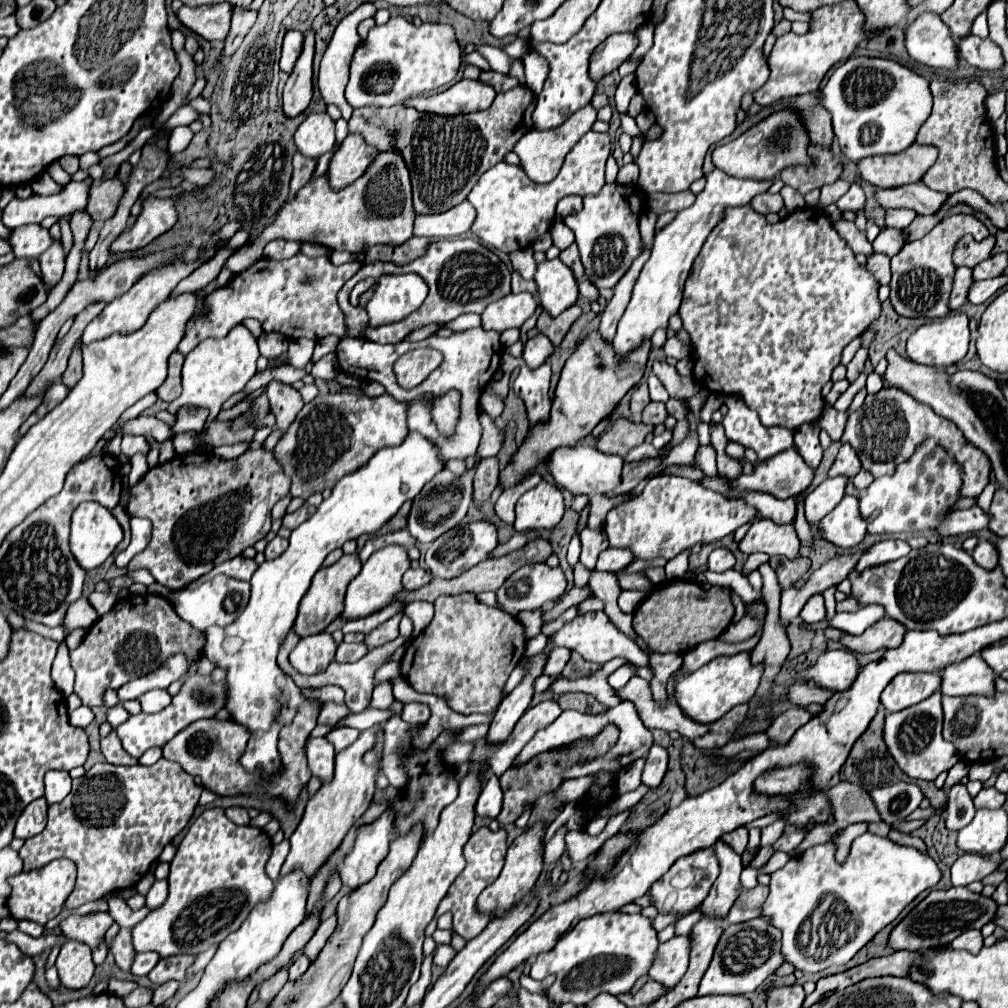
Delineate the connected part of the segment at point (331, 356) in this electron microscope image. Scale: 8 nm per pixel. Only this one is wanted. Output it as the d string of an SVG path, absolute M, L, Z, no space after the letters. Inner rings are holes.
M335 352L329 353L316 362L311 370L311 375L315 378L331 380L337 376L340 367Z

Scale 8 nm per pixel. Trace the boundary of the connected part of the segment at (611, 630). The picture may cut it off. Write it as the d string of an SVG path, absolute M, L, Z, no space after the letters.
M590 612L590 614L576 616L572 622L564 624L562 630L554 632L550 636L550 640L552 640L552 646L564 646L568 650L574 650L574 652L582 654L584 660L594 662L594 664L606 664L608 660L622 656L634 666L648 666L646 654L634 644L634 640L628 640L626 634L618 632L618 628L612 624L612 620L604 612Z

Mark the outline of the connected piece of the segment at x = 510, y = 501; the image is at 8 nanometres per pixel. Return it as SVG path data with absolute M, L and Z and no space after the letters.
M526 478L526 480L522 480L522 482L514 484L514 486L504 488L504 492L500 494L500 498L498 498L496 504L494 504L494 510L496 510L496 514L498 514L498 518L500 518L502 522L506 522L506 524L512 524L512 522L514 522L514 506L516 506L518 498L520 498L526 490L530 490L532 486L534 486L534 484L530 484L528 478Z

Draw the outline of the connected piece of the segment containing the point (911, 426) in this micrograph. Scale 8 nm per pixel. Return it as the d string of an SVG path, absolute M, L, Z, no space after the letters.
M884 386L878 394L868 394L864 404L850 414L846 430L842 434L842 444L850 444L858 454L862 468L868 470L874 478L880 478L886 474L894 474L896 466L910 460L910 456L926 438L934 438L938 446L946 448L946 452L954 460L958 460L962 468L960 498L978 498L990 482L992 466L988 456L982 450L974 448L974 444L970 444L962 436L952 420L938 416L932 408L926 408L926 404L914 400L912 396L906 396L906 392L902 392L900 388Z

